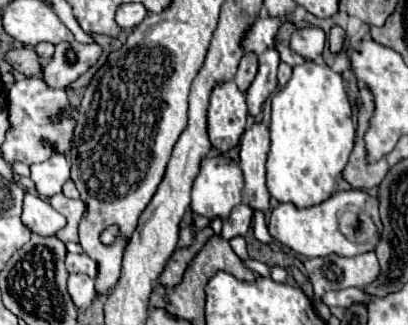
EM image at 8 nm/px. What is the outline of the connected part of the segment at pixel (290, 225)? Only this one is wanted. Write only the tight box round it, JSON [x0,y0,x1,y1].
[268,190,378,258]

